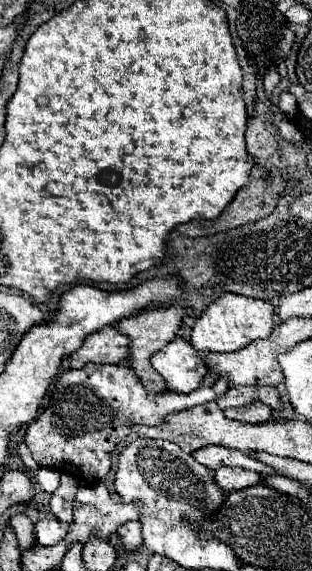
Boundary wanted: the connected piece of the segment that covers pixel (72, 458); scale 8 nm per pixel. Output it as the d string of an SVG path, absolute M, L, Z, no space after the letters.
M86 364L82 370L66 370L56 380L48 408L36 418L36 422L28 424L26 446L30 448L32 458L38 466L46 466L46 468L54 468L54 470L62 468L62 472L68 472L68 466L70 466L70 474L74 478L78 478L80 482L84 482L84 484L98 482L110 472L112 452L130 434L130 426L134 426L134 424L150 424L150 426L162 424L168 414L192 408L194 404L204 404L204 402L216 400L216 396L226 392L226 390L228 390L228 380L220 378L212 388L200 386L198 390L194 390L190 394L174 394L174 392L150 394L140 384L136 372L126 364L114 364L114 366L110 366L110 364Z

